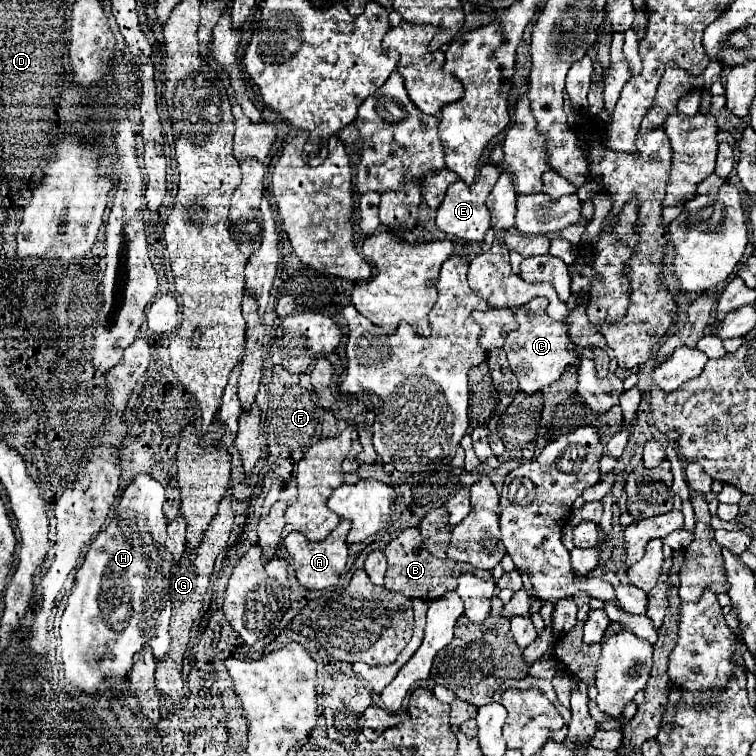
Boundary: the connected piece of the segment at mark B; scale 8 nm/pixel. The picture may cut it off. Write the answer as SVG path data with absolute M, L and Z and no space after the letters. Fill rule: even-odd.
M407 528L407 530L403 530L395 540L389 542L389 546L385 548L385 556L387 556L387 562L389 562L387 576L385 576L385 588L393 590L393 592L407 594L409 598L415 598L415 596L419 596L423 600L427 600L427 598L429 600L441 598L445 592L455 590L455 584L457 584L457 578L459 578L461 572L463 574L465 572L477 574L483 580L491 580L493 578L489 570L477 570L475 566L461 564L461 562L455 562L451 558L445 558L445 560L435 558L423 546L423 538L421 538L419 528Z

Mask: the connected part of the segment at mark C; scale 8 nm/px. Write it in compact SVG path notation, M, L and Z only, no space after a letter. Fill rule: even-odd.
M533 298L527 306L521 306L515 312L519 328L507 336L507 342L503 346L511 370L519 380L519 388L525 394L539 392L541 388L553 384L553 380L559 380L559 376L567 366L579 366L581 362L577 346L569 338L569 324L549 320L549 316L545 314L547 306L549 306L547 298Z

